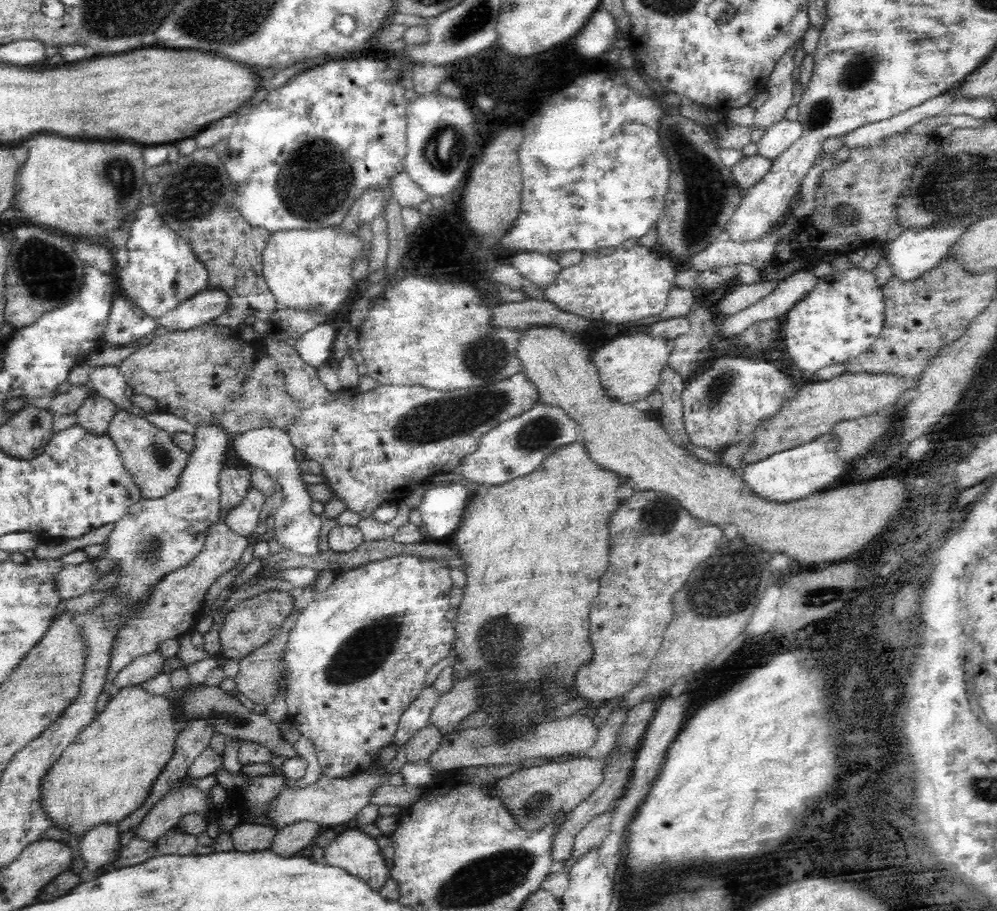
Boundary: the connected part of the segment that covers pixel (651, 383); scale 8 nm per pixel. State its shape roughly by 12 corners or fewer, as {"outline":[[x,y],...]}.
{"outline":[[615,336],[590,359],[622,404],[657,388],[674,343]]}

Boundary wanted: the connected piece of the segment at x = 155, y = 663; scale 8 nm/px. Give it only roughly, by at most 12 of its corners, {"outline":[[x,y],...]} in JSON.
{"outline":[[154,651],[134,659],[114,678],[114,690],[154,678],[165,658]]}

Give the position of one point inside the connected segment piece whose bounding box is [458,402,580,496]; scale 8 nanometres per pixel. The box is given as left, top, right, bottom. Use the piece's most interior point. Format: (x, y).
(516, 447)

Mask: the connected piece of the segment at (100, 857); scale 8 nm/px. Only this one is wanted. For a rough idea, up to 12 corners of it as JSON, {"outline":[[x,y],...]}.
{"outline":[[115,824],[80,836],[84,870],[110,868],[120,856]]}

